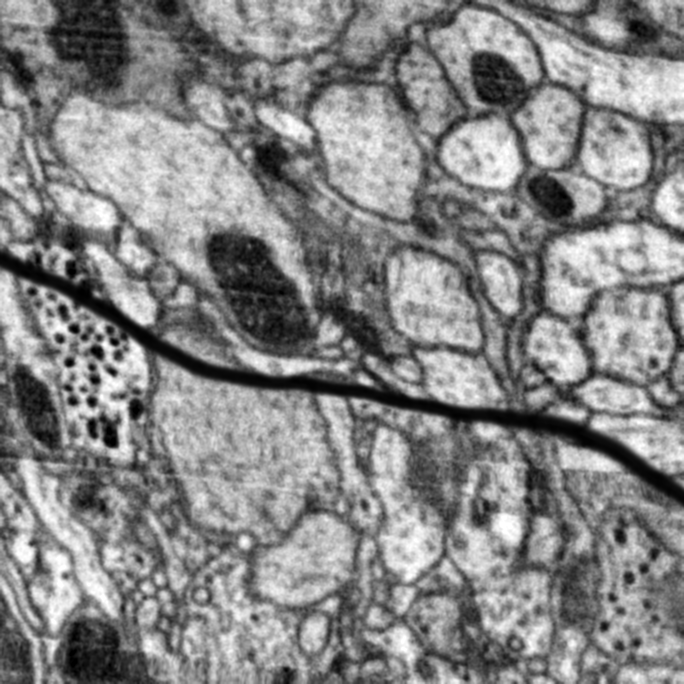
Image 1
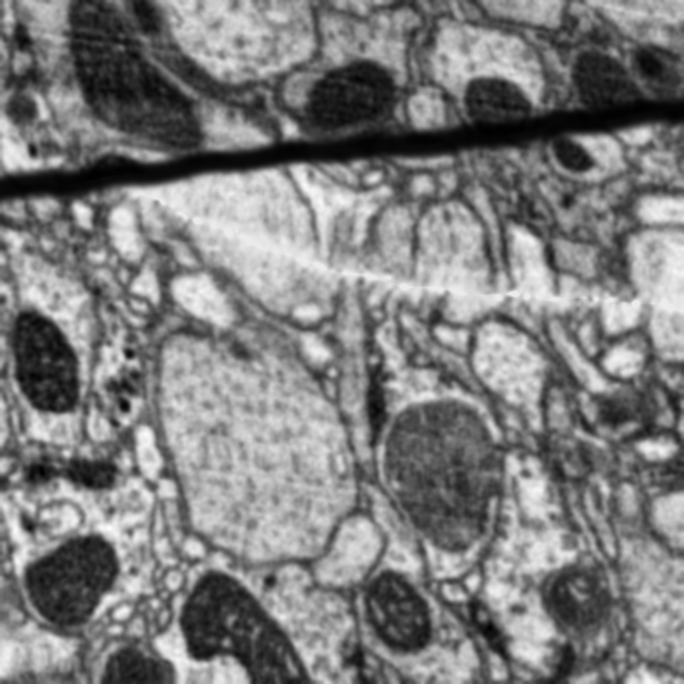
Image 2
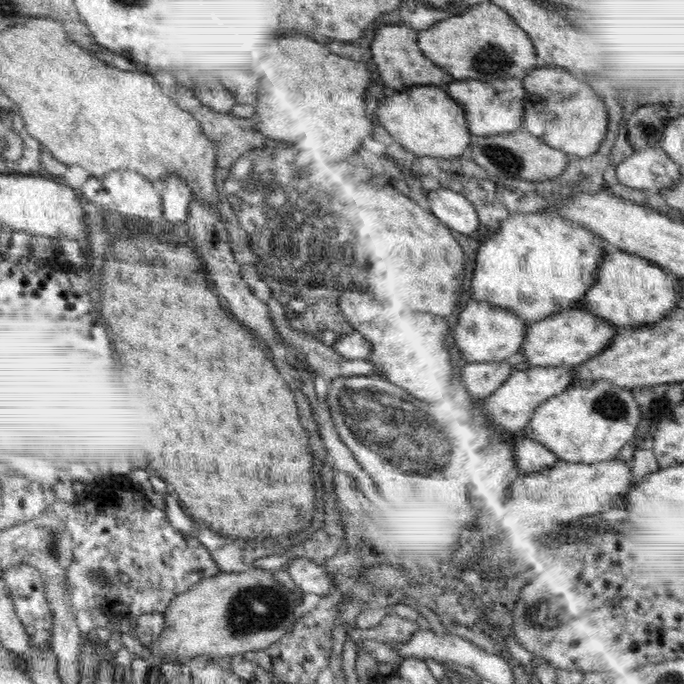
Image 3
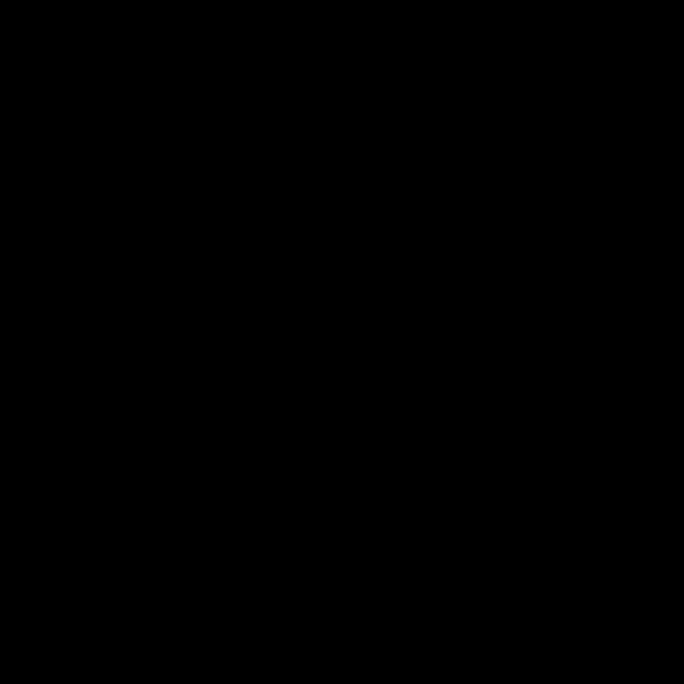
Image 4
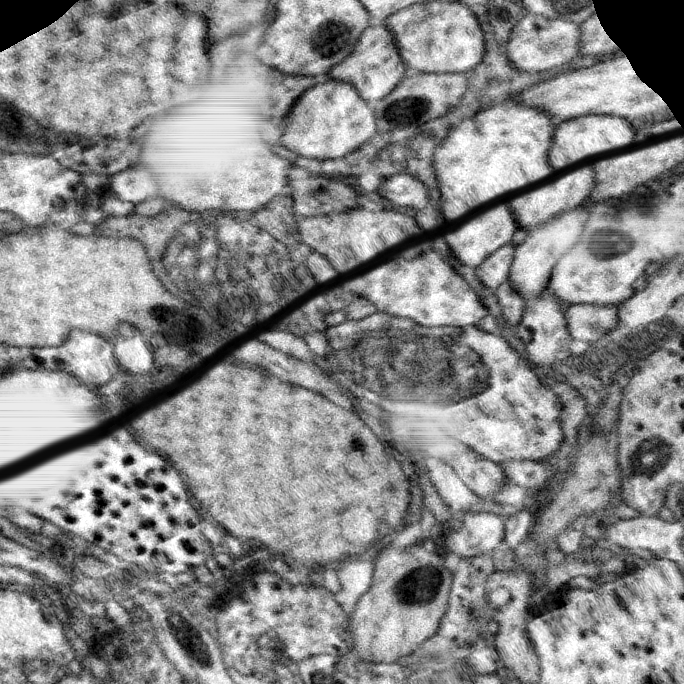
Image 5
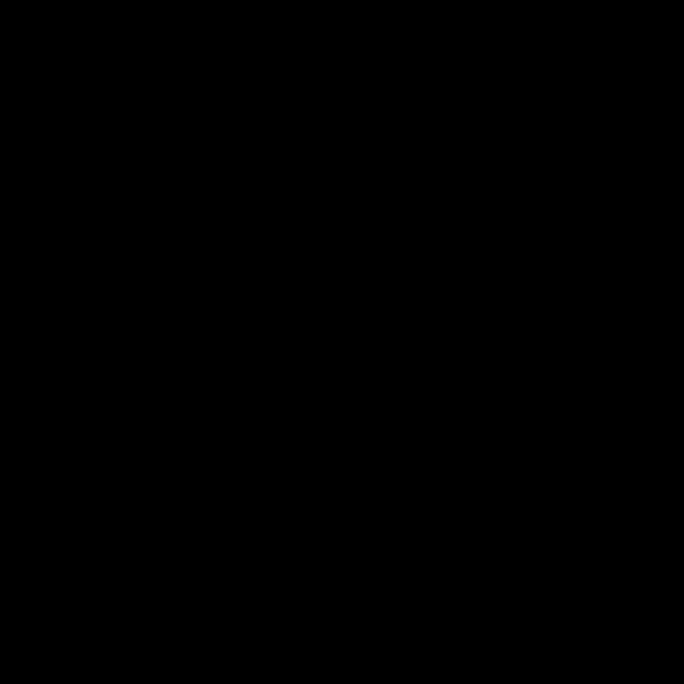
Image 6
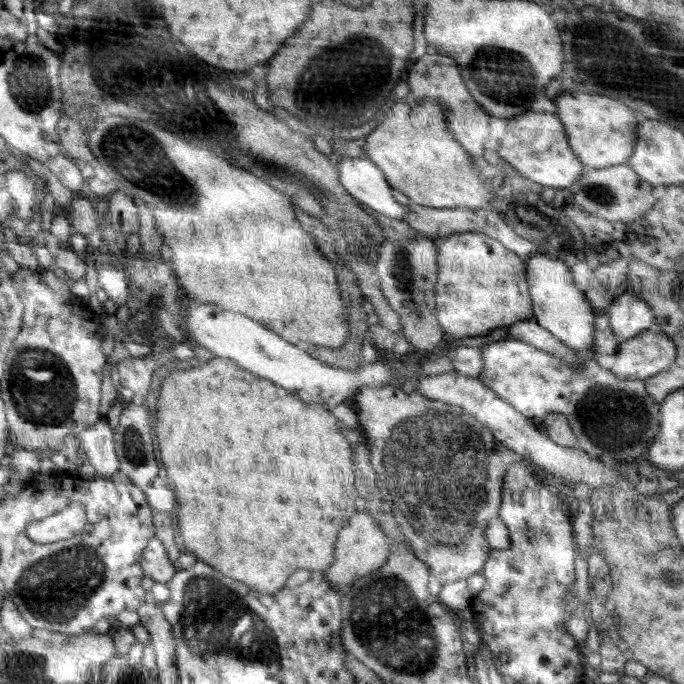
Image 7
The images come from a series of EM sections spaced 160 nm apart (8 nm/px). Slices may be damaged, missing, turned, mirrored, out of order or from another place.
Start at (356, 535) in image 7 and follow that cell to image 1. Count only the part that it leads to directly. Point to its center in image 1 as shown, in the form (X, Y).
(320, 558)

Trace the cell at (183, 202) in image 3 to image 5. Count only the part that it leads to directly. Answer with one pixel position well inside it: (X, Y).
(132, 350)

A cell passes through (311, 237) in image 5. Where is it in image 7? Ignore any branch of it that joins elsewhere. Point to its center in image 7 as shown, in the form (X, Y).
(481, 285)

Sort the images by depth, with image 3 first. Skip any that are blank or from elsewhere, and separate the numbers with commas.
3, 5, 1, 2, 7

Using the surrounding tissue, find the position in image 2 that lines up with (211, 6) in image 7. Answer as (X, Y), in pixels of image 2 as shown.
(205, 22)

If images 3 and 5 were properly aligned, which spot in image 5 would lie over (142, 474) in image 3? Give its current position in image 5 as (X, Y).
(230, 544)

